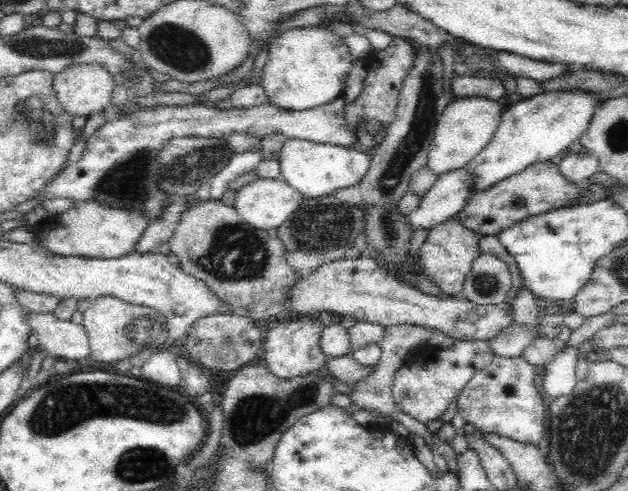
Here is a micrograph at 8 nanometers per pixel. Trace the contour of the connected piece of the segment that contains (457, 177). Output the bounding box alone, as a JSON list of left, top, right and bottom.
[406,168,470,234]

